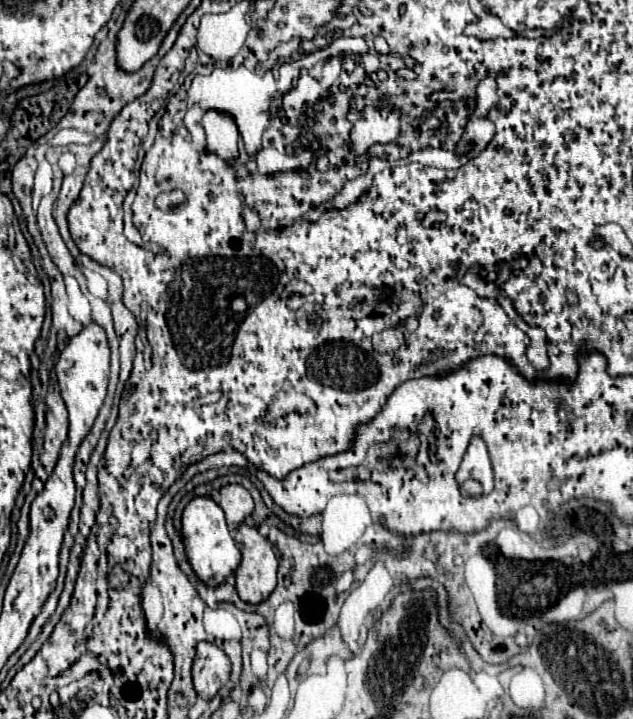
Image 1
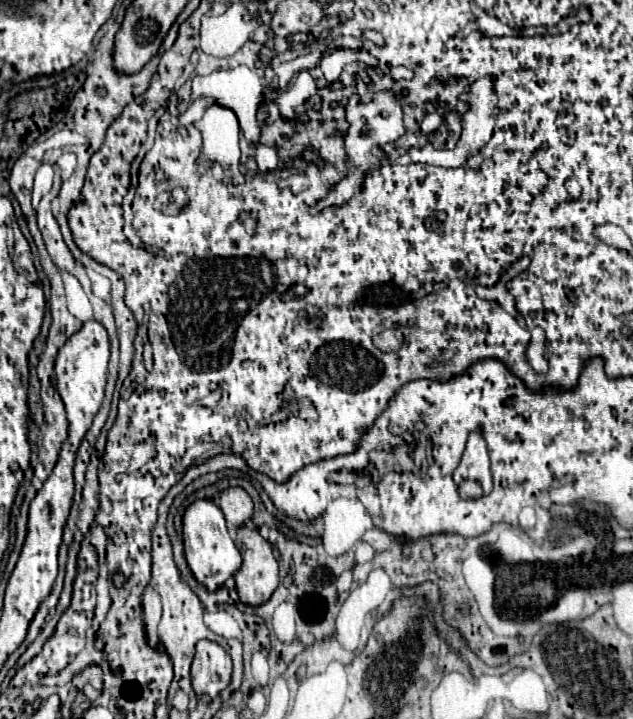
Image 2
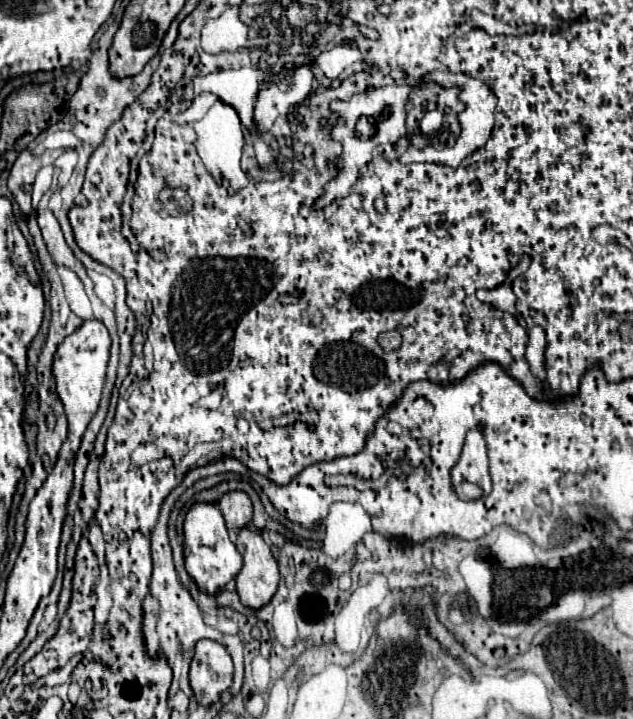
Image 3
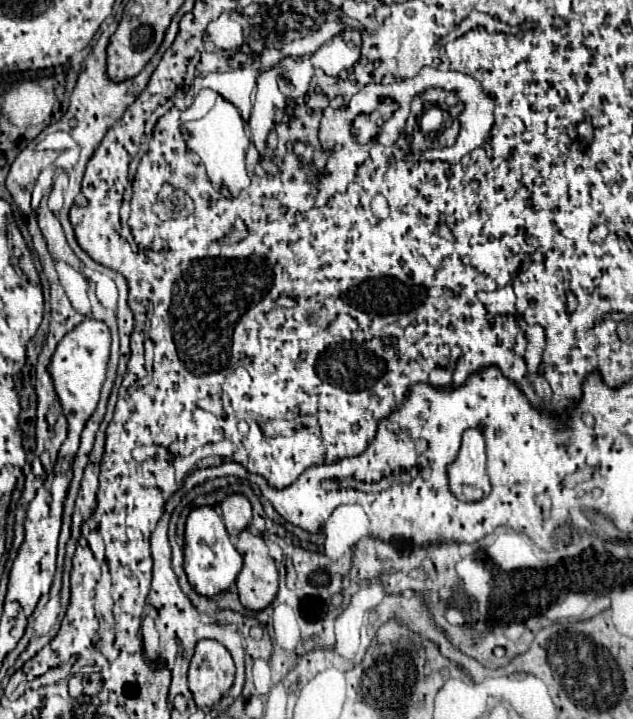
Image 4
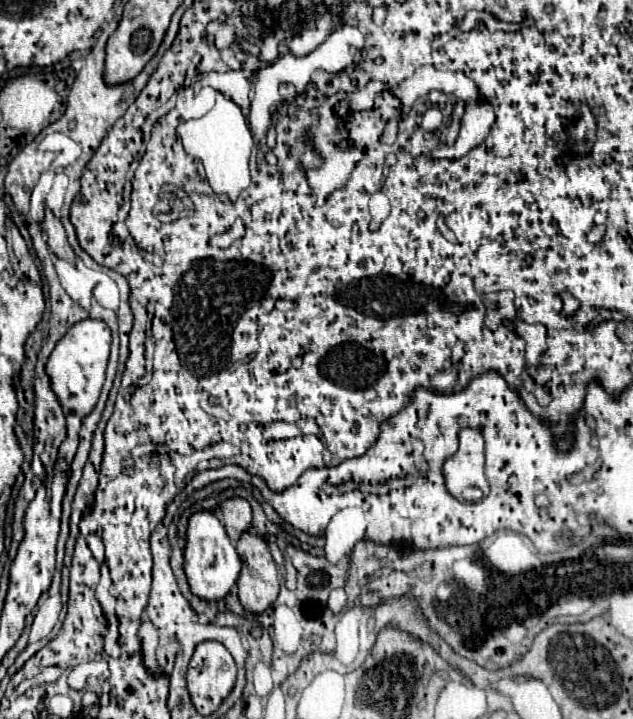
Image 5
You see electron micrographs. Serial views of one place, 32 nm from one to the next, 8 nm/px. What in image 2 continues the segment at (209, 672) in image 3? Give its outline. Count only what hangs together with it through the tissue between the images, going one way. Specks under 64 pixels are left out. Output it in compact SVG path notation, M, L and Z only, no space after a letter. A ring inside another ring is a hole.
M210 640L196 644L192 662L192 688L202 702L212 702L222 688L228 686L232 674L232 660L222 646Z

